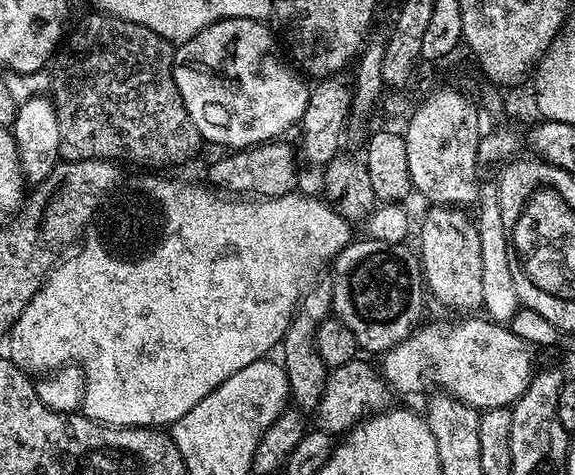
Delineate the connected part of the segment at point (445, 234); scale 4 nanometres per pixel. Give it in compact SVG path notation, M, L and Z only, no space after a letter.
M431 205L431 210L422 218L422 231L418 238L422 241L420 261L422 276L427 291L434 293L438 302L451 306L454 310L474 312L482 305L480 236L475 219L465 214L465 209L457 205Z

